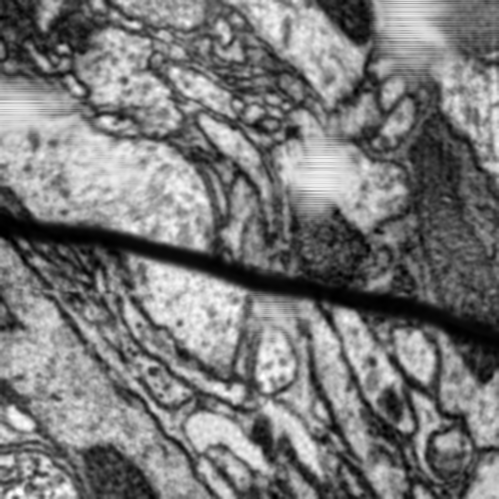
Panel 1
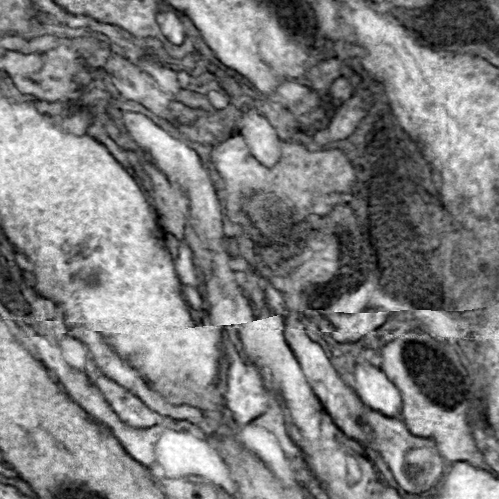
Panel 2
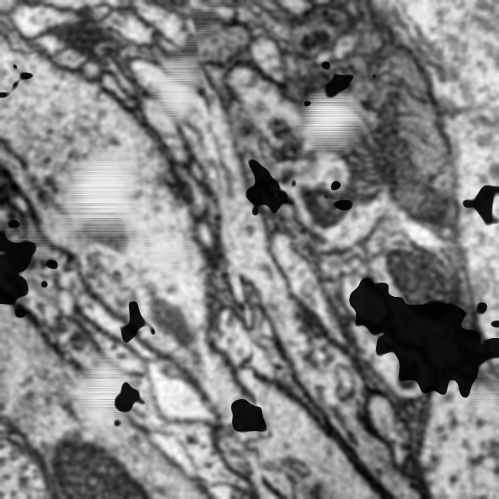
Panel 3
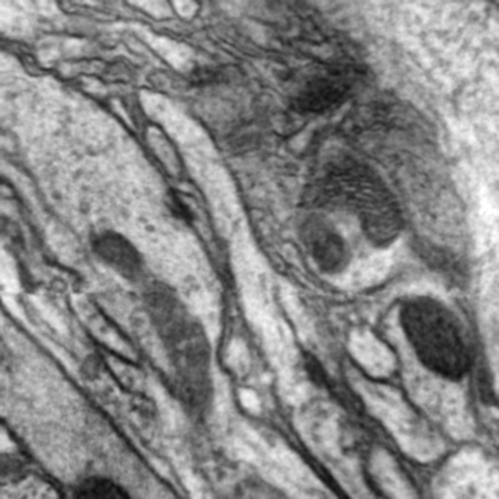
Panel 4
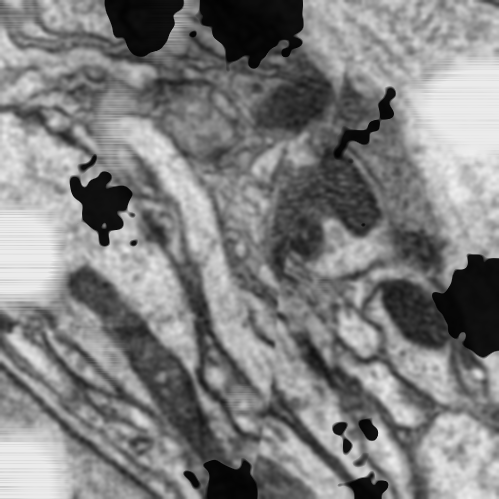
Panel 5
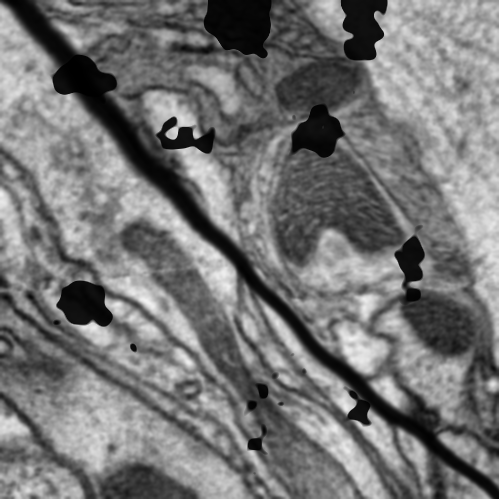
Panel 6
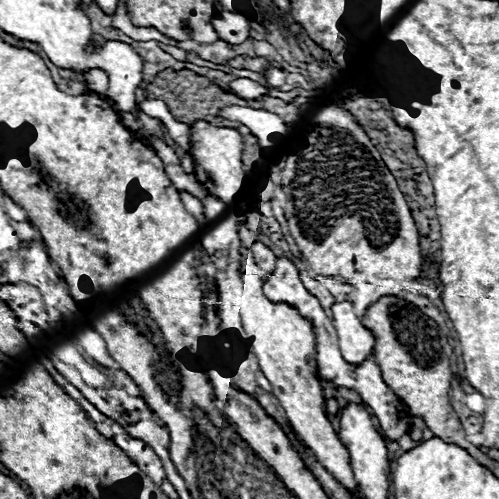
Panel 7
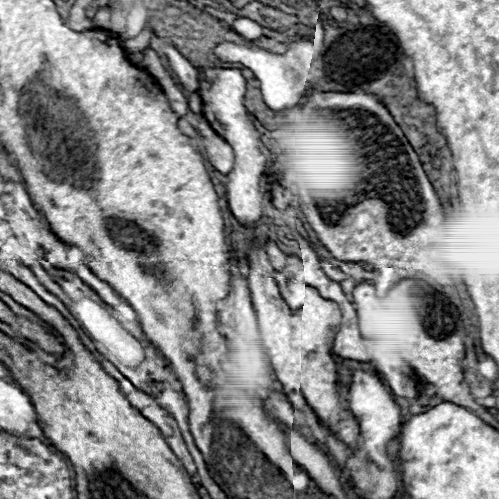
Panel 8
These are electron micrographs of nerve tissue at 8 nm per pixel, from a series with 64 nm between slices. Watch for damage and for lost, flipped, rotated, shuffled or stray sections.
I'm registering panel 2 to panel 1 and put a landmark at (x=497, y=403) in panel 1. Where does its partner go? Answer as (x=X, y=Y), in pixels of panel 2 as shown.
(x=466, y=426)

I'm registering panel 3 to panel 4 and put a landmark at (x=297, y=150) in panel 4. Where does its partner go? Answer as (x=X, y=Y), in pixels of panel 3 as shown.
(x=291, y=99)

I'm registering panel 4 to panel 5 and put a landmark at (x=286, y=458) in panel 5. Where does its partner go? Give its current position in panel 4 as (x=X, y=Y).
(x=270, y=464)

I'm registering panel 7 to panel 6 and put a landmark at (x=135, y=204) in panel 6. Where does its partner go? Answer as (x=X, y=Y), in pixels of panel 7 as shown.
(x=129, y=255)

